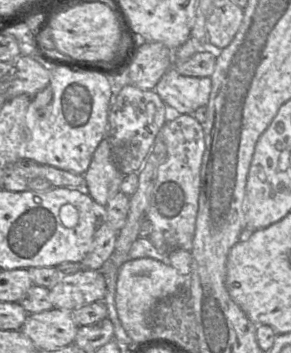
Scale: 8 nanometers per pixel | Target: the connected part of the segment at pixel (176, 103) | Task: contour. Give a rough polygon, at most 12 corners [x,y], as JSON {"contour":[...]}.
{"contour":[[171,67],[154,90],[176,113],[207,106],[210,77]]}

